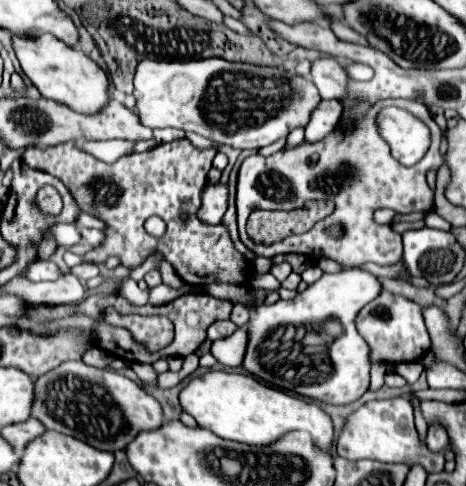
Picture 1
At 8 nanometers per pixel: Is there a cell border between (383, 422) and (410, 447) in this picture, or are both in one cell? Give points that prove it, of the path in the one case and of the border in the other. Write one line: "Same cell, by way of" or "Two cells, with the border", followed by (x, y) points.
Same cell, by way of (397, 438)

